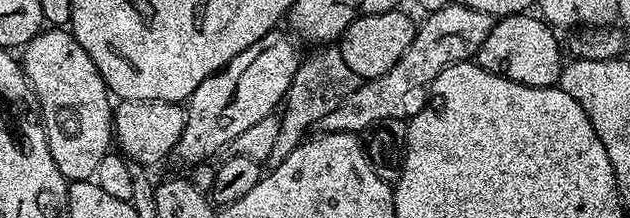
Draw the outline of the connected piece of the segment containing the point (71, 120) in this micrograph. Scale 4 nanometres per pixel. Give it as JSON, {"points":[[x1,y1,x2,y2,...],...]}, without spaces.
{"points":[[45,28,35,35,23,47,23,69,28,78,33,94,41,111,41,122,45,126,45,135,49,138,51,156,59,168,59,172,69,182,83,182,92,179,95,168,99,168,99,160,110,153,110,144,114,141,113,129,114,103,111,101,108,86,105,85,99,68,95,68,95,60,87,56,83,44,65,28]]}

